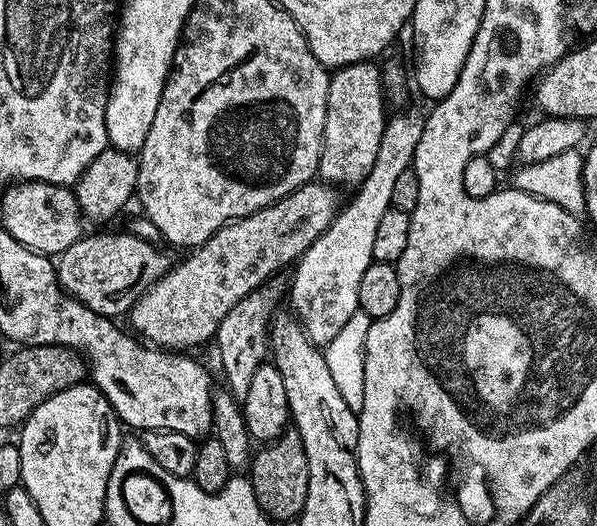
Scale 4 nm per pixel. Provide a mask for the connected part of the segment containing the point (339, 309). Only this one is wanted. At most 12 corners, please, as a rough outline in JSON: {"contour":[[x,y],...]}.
{"contour":[[425,112],[387,120],[376,161],[306,246],[288,289],[317,347],[359,312],[360,282]]}

